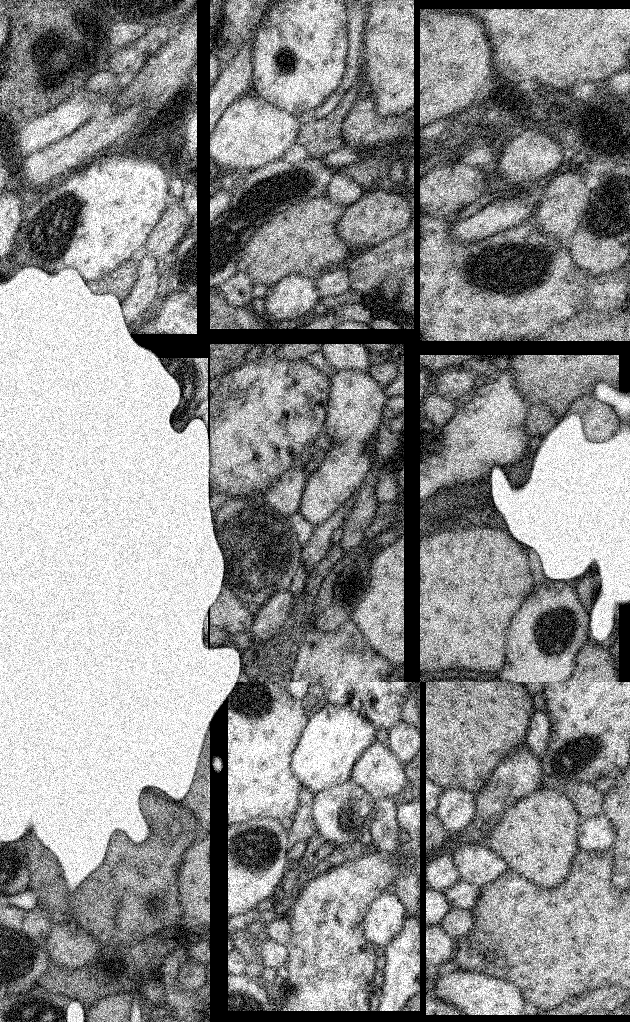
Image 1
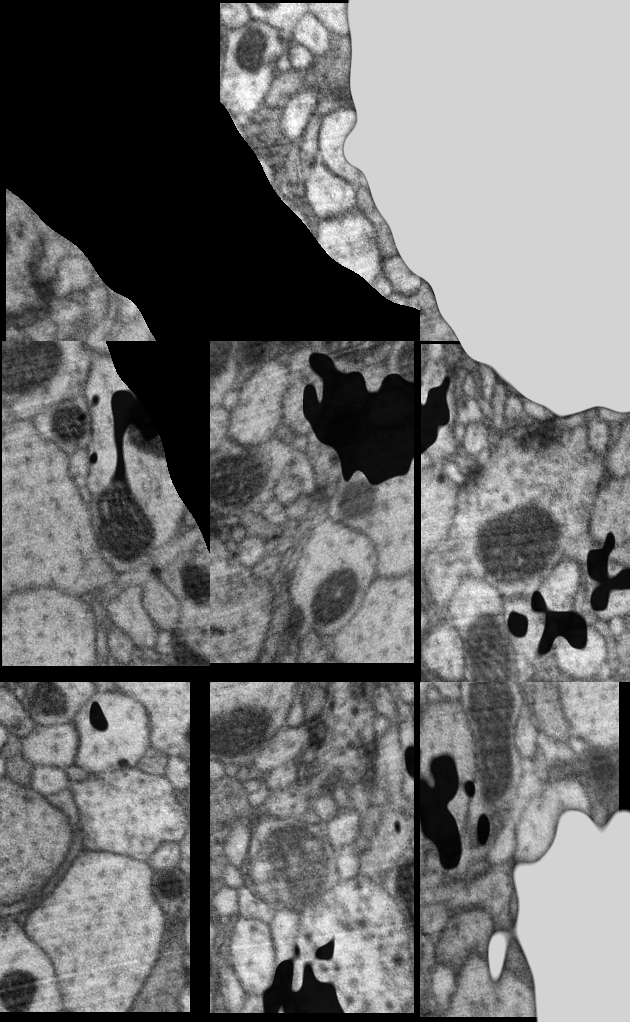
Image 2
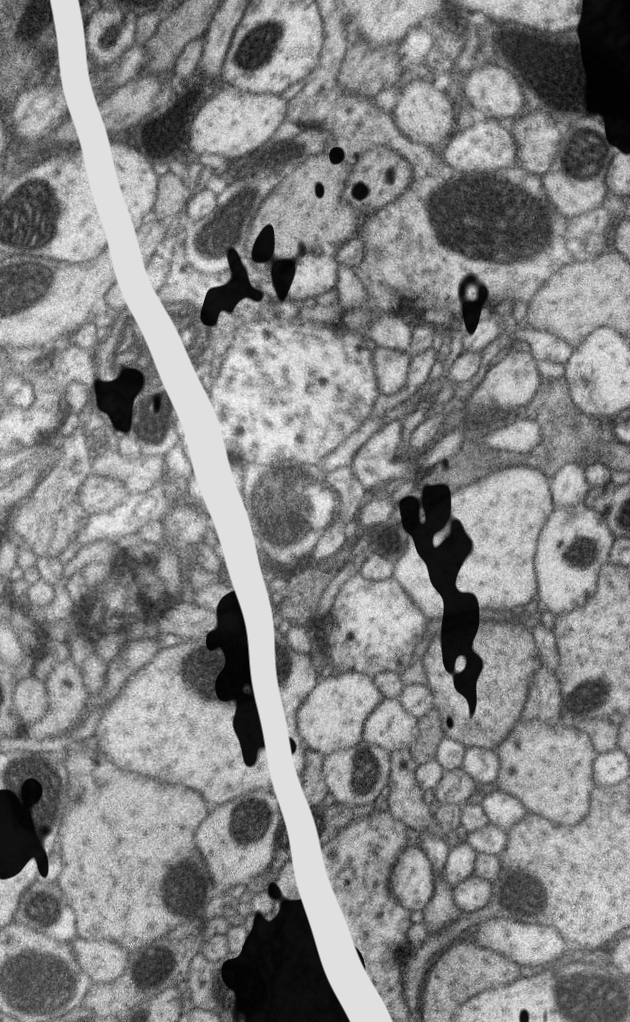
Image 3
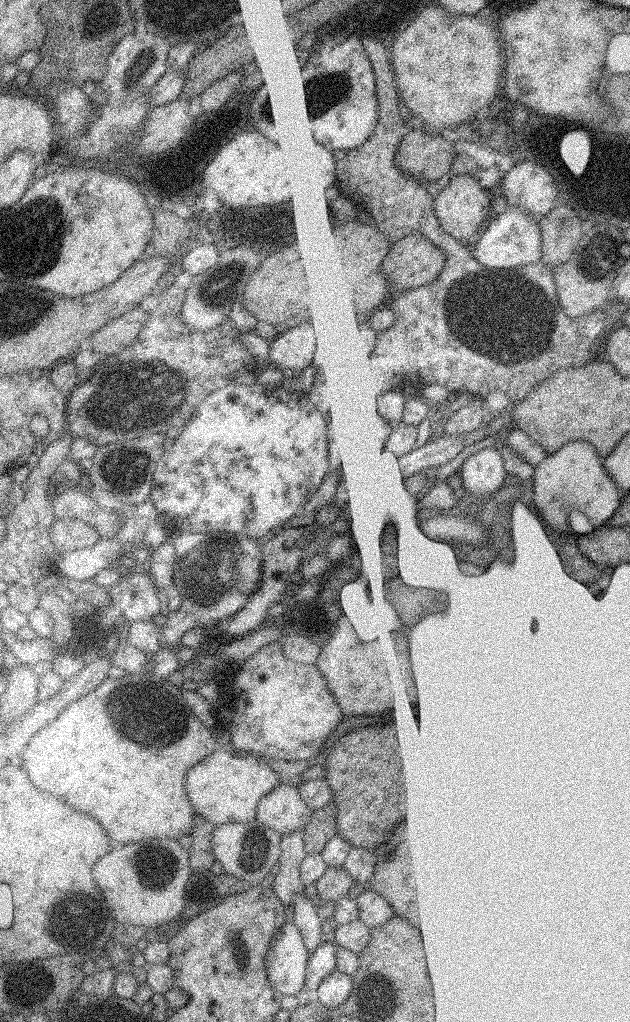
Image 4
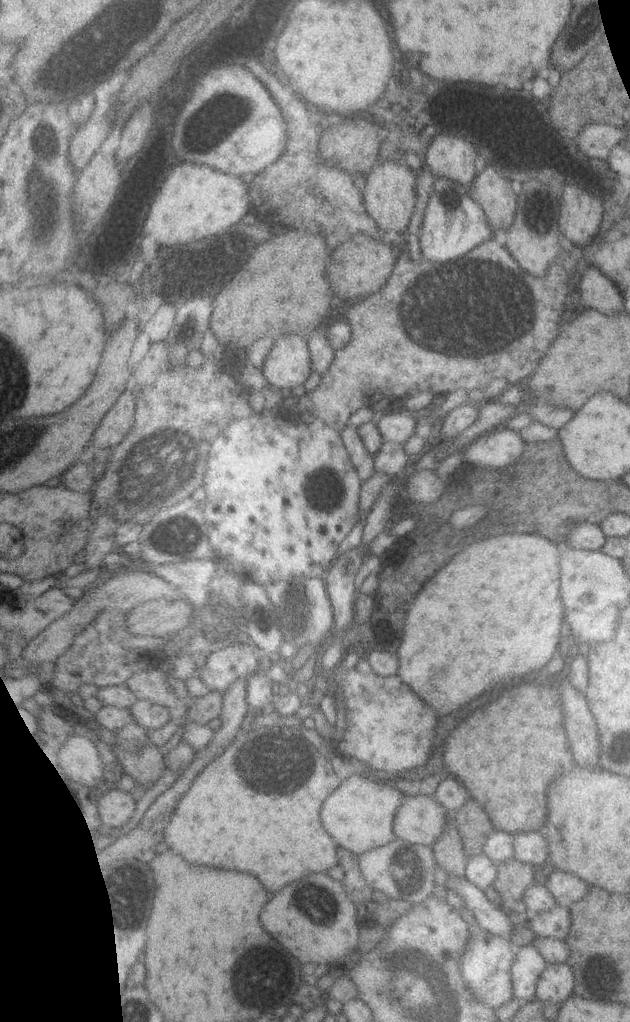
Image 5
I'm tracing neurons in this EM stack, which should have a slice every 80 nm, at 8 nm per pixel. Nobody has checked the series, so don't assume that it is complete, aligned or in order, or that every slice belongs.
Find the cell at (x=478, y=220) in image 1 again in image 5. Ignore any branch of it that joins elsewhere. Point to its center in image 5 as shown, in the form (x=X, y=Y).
(x=456, y=220)

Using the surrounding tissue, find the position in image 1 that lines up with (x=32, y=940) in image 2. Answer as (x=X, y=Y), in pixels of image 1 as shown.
(x=504, y=653)

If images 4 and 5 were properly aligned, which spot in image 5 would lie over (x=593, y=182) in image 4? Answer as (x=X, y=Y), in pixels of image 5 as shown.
(x=502, y=142)

